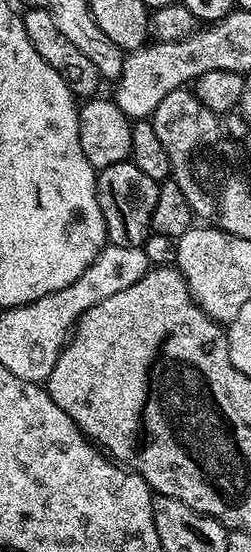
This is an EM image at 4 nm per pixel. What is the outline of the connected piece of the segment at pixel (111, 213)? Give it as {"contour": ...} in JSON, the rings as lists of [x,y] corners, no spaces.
{"contour":[[[129,160],[115,162],[97,172],[99,210],[103,210],[105,235],[109,244],[128,248],[139,248],[144,245],[151,235],[151,214],[155,210],[155,198],[159,198],[160,189],[161,185],[158,181],[147,178],[147,174],[143,174],[143,170],[139,170],[139,166],[135,166]]]}

